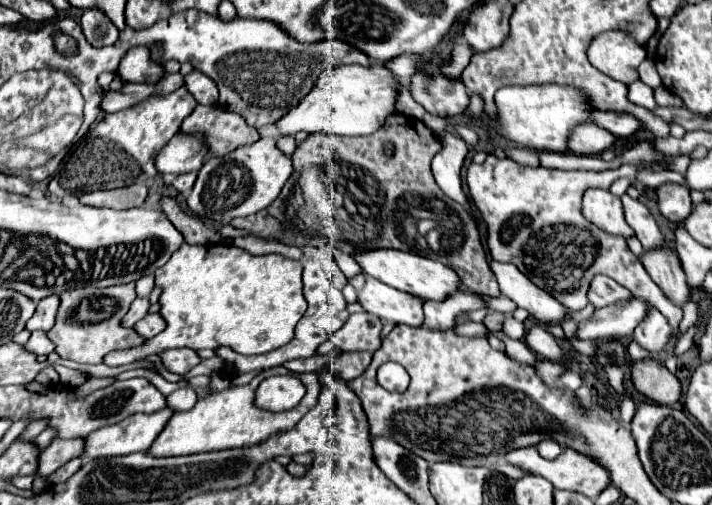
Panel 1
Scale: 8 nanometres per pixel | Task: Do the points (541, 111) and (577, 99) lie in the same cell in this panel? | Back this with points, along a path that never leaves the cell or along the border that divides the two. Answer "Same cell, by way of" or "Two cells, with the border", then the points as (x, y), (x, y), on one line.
Same cell, by way of (559, 111)

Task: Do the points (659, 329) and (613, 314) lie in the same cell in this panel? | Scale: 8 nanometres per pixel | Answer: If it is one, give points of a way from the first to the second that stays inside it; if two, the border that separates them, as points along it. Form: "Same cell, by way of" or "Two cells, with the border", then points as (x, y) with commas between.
Two cells, with the border (631, 339), (634, 329), (637, 329), (637, 326), (639, 324), (642, 324), (642, 321), (645, 321), (646, 317), (649, 317), (650, 311)

